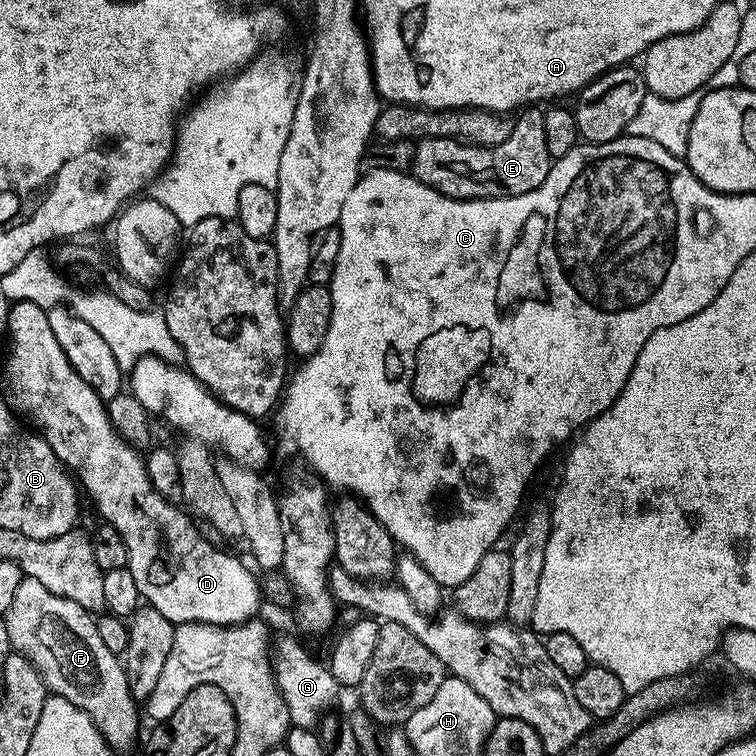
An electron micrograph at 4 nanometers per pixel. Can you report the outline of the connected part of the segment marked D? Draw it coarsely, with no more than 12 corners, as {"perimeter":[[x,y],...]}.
{"perimeter":[[8,309],[2,399],[122,534],[174,625],[242,624],[261,585],[146,481],[47,311]]}

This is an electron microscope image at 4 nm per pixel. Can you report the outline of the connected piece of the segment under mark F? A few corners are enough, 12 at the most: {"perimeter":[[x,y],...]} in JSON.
{"perimeter":[[34,578],[3,613],[11,651],[90,714],[113,753],[141,709],[93,613]]}

